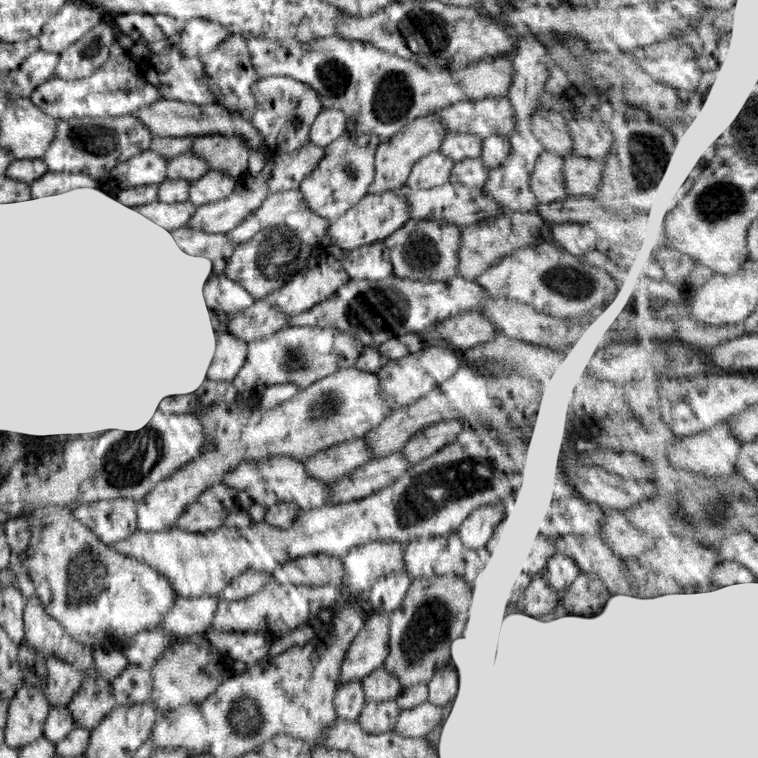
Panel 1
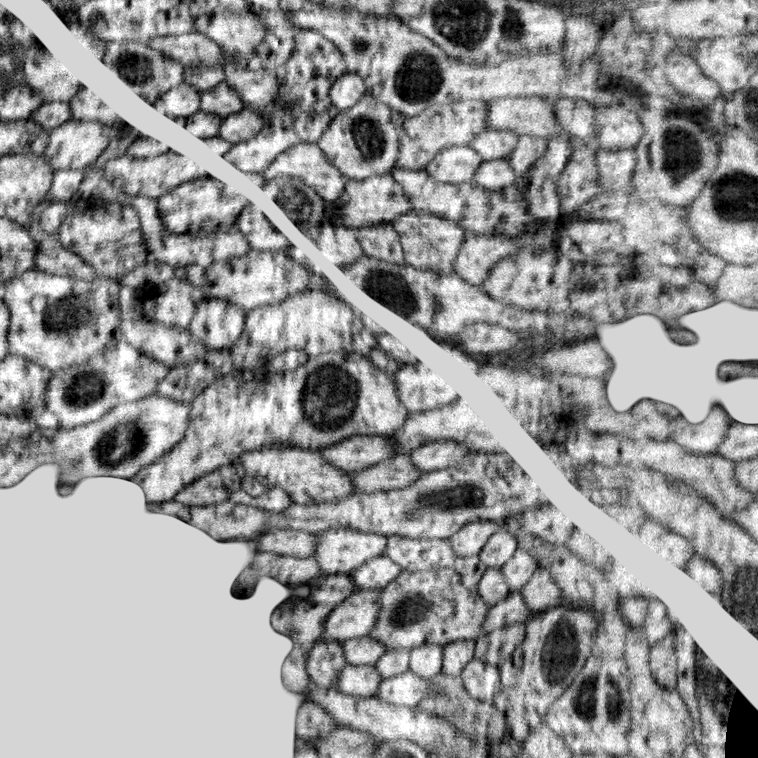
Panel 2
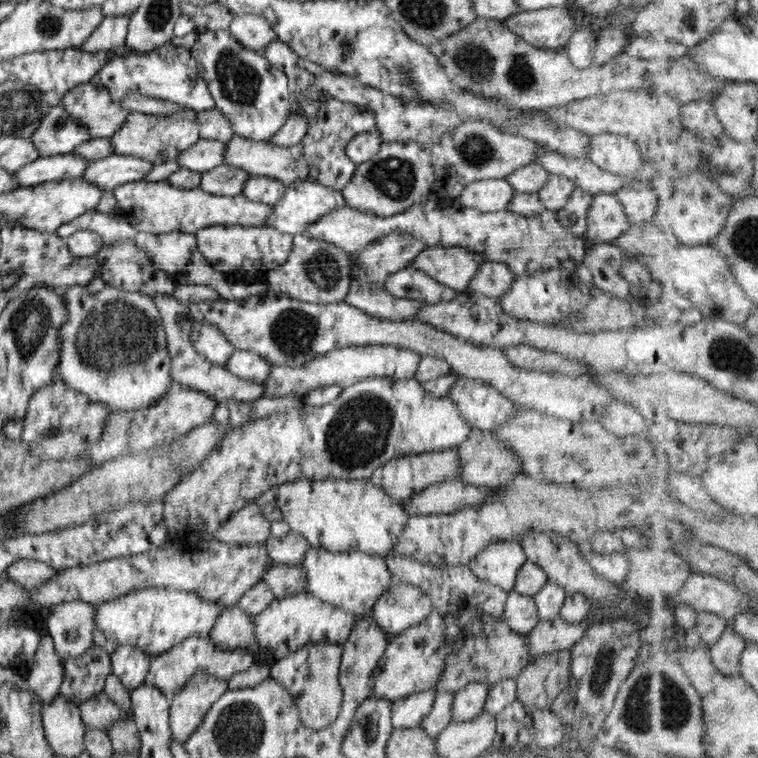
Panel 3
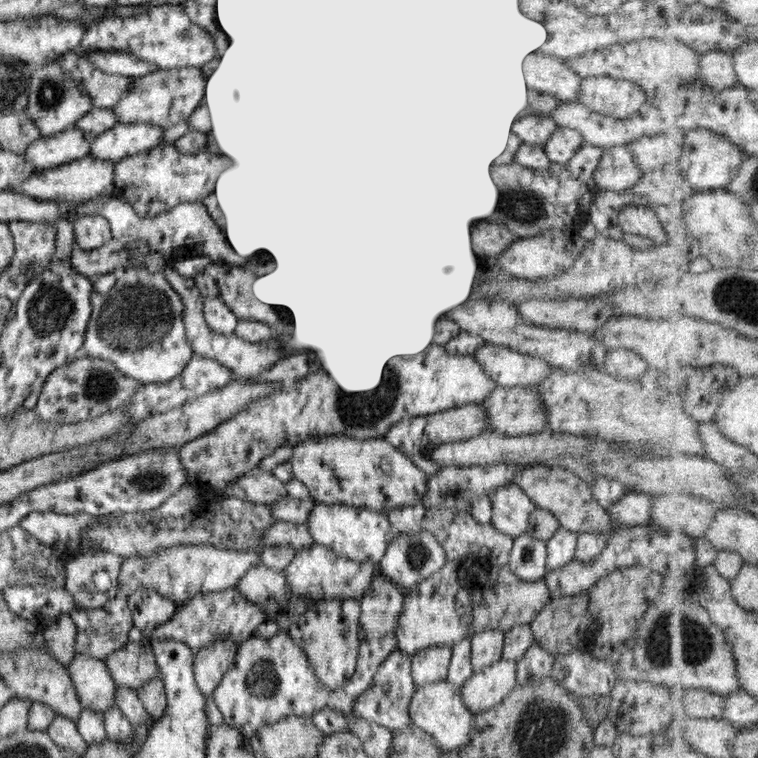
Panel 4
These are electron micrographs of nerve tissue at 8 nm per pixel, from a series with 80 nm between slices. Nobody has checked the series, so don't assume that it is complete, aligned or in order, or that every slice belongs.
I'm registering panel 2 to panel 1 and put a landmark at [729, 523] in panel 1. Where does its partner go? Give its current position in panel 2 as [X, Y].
[696, 506]

